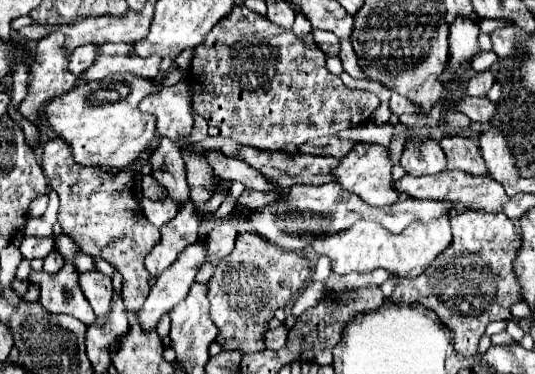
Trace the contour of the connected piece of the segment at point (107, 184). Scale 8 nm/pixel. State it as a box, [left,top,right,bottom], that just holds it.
[41,137,159,311]

